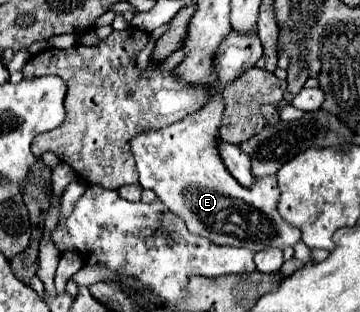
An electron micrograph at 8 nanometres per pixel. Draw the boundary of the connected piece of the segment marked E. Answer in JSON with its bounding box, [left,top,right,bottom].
[131,96,301,252]

